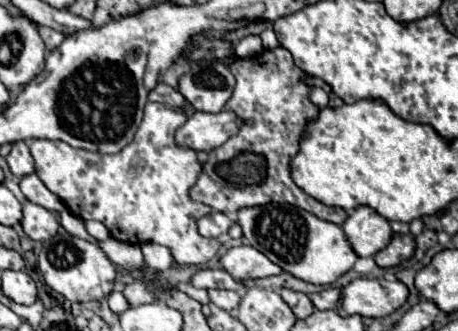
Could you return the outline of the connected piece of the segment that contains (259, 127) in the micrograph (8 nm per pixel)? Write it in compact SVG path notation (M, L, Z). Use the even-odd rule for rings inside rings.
M277 47L253 59L237 57L229 69L237 83L225 109L243 117L245 125L239 135L209 153L197 183L189 189L189 197L221 213L235 213L243 207L267 203L289 203L317 215L319 219L341 225L347 219L343 209L323 205L299 189L291 179L291 161L299 151L305 127L319 115L319 107L315 107L307 97L309 87L301 81L305 73L293 63L291 53Z

